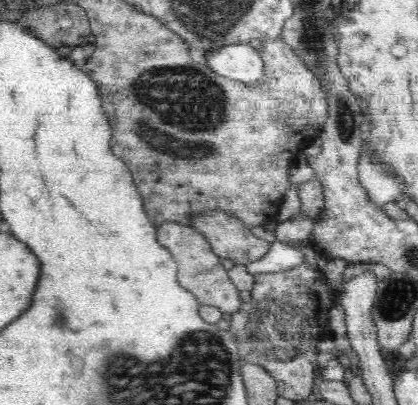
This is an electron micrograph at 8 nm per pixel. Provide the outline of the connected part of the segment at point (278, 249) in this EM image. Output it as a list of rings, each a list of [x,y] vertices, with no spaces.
[[[275,241],[271,250],[265,253],[259,260],[249,262],[246,269],[254,275],[255,273],[278,273],[281,270],[291,270],[306,262],[306,256],[299,248],[293,248],[289,244]]]

